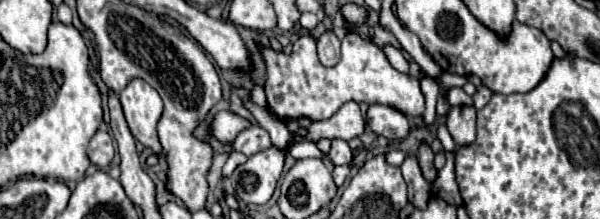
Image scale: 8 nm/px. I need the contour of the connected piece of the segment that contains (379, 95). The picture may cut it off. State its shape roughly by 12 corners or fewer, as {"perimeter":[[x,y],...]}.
{"perimeter":[[356,32],[324,68],[300,36],[264,48],[280,120],[328,120],[348,100],[424,114],[420,82]]}

